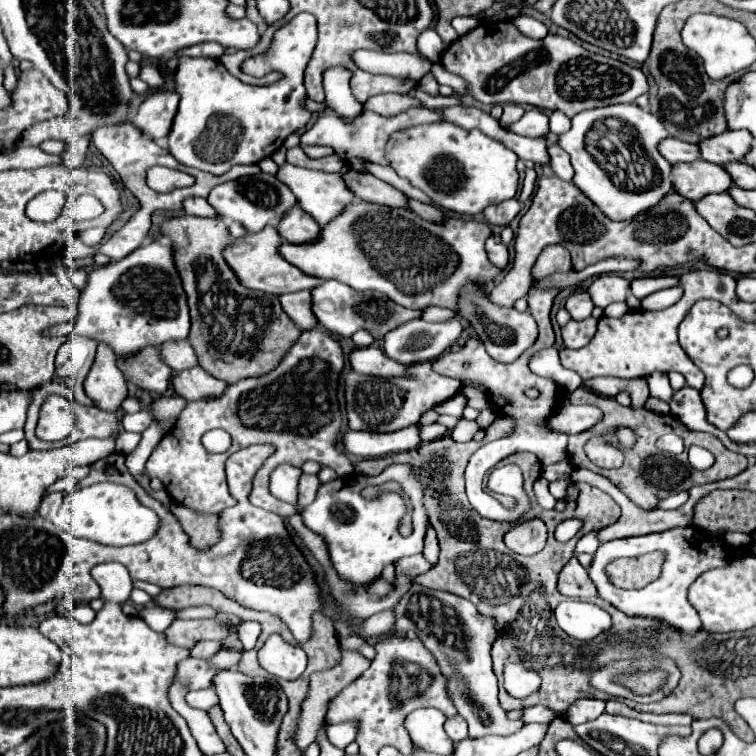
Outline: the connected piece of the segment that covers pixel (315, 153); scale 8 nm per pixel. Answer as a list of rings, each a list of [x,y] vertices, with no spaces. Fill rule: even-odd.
[[[306,145],[302,148],[304,152],[306,152],[306,156],[312,159],[324,158],[324,156],[330,156],[330,154],[334,154],[334,150],[327,146]]]

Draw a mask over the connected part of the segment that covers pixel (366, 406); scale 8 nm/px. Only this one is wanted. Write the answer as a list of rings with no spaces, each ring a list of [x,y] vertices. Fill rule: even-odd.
[[[430,362],[408,364],[404,376],[400,378],[376,378],[362,376],[356,372],[344,374],[344,398],[350,430],[372,430],[372,432],[392,432],[412,424],[418,424],[420,416],[460,391],[462,384],[454,378],[440,376],[432,370]]]

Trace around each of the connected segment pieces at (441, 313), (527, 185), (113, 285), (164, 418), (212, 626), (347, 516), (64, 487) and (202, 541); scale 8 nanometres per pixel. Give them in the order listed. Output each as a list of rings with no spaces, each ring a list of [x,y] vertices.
[[[428,306],[422,310],[422,320],[426,320],[426,322],[442,322],[442,320],[452,318],[452,316],[454,316],[452,310],[440,308],[440,306]]]
[[[526,168],[524,186],[522,186],[522,194],[520,194],[520,202],[524,202],[524,200],[526,200],[528,196],[530,196],[532,188],[535,187],[535,182],[536,182],[536,172],[534,168]]]
[[[148,242],[126,258],[92,270],[84,290],[80,292],[74,332],[106,342],[112,346],[116,356],[128,356],[138,348],[156,346],[166,340],[188,338],[188,304],[172,262],[170,244]]]
[[[164,396],[164,398],[156,398],[152,404],[152,414],[166,426],[172,428],[176,424],[176,418],[180,414],[180,410],[186,406],[186,400],[180,396]]]
[[[218,618],[176,620],[166,630],[166,640],[180,648],[192,648],[200,640],[220,640],[230,634],[230,626]]]
[[[392,466],[392,480],[402,486],[402,492],[410,498],[412,504],[412,534],[400,536],[398,534],[398,520],[407,512],[404,499],[395,492],[386,492],[380,496],[380,500],[368,502],[360,496],[362,484],[360,480],[364,476],[356,478],[336,478],[328,484],[322,484],[318,488],[316,500],[302,510],[302,522],[306,528],[310,528],[314,534],[322,536],[330,554],[330,562],[334,570],[338,572],[340,580],[352,584],[352,586],[364,586],[366,582],[382,576],[382,570],[388,564],[398,562],[400,558],[420,554],[422,542],[426,534],[426,510],[422,506],[422,490],[420,482],[416,482],[412,476],[410,466]]]
[[[64,478],[64,480],[56,480],[52,486],[48,486],[46,488],[46,494],[52,494],[52,492],[58,492],[58,490],[62,490],[62,492],[72,492],[74,488],[76,488],[76,480],[74,478]]]
[[[170,504],[170,512],[178,518],[184,532],[190,536],[192,546],[204,550],[204,548],[212,546],[212,542],[216,542],[216,538],[218,538],[218,516],[194,512],[194,510],[188,510],[180,504]]]

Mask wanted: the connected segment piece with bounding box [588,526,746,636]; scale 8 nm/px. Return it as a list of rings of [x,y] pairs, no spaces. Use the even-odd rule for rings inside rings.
[[[688,526],[688,528],[672,528],[672,530],[664,530],[664,532],[654,532],[654,534],[644,534],[644,536],[606,542],[596,550],[594,562],[588,568],[588,574],[590,574],[592,582],[596,584],[600,598],[604,598],[612,606],[616,606],[620,612],[626,612],[626,616],[652,618],[652,620],[658,620],[658,622],[664,622],[664,624],[672,626],[674,630],[678,630],[684,636],[694,636],[694,634],[698,634],[702,630],[702,624],[700,624],[700,618],[698,618],[696,610],[686,600],[688,586],[702,572],[706,572],[710,568],[726,566],[732,560],[738,560],[738,558],[744,558],[744,556],[746,556],[744,546],[730,546],[720,536],[712,536],[712,534],[696,530],[694,526]],[[694,536],[704,536],[704,538],[698,540]],[[646,552],[662,552],[662,554],[666,554],[660,578],[656,578],[654,582],[650,582],[646,588],[640,588],[640,590],[620,590],[620,588],[612,586],[608,582],[608,578],[604,574],[604,568],[606,568],[608,562],[612,562],[614,558],[638,556],[638,554],[646,554]]]

